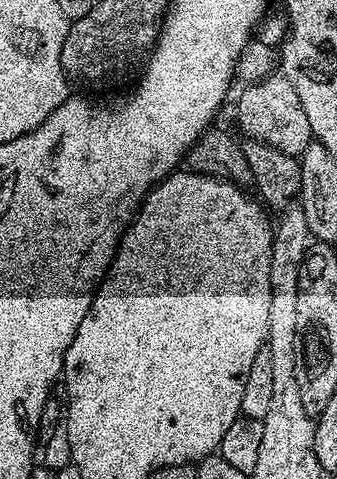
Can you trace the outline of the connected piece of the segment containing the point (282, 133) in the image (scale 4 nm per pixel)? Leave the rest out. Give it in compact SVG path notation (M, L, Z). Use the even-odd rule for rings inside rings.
M281 74L269 76L255 84L245 85L238 96L238 124L249 139L272 146L289 156L301 157L312 143L314 131L308 126L308 114L300 106L300 97L292 90L292 82Z

